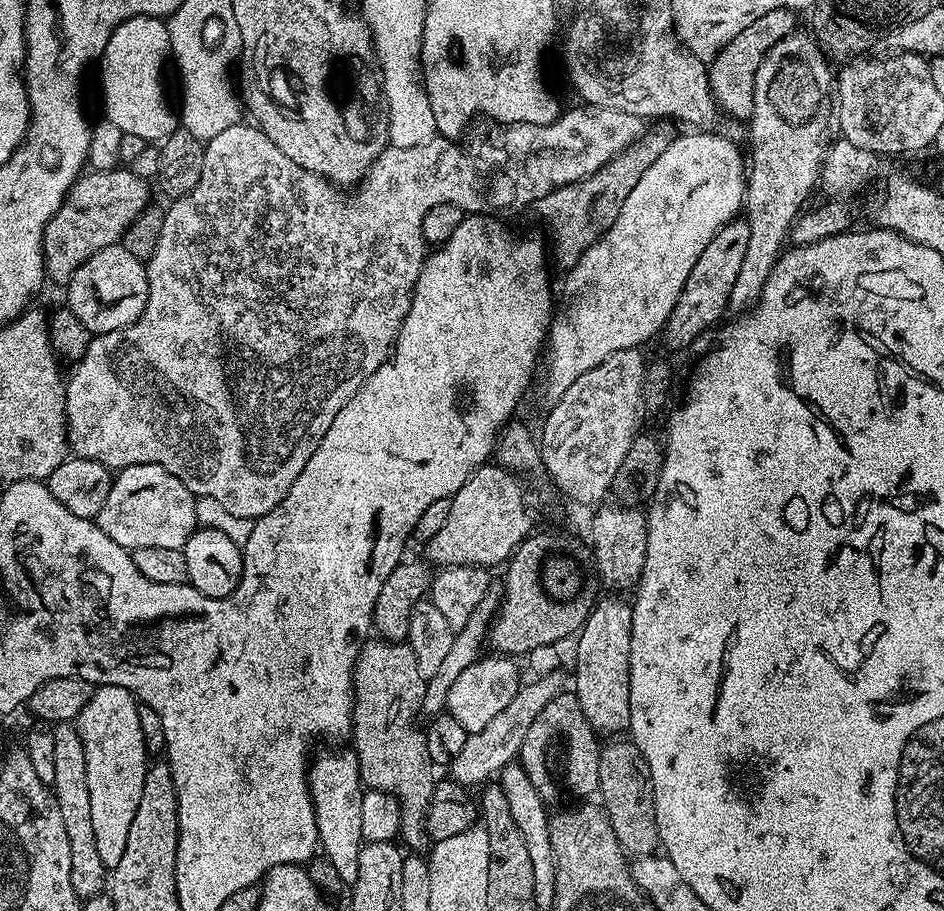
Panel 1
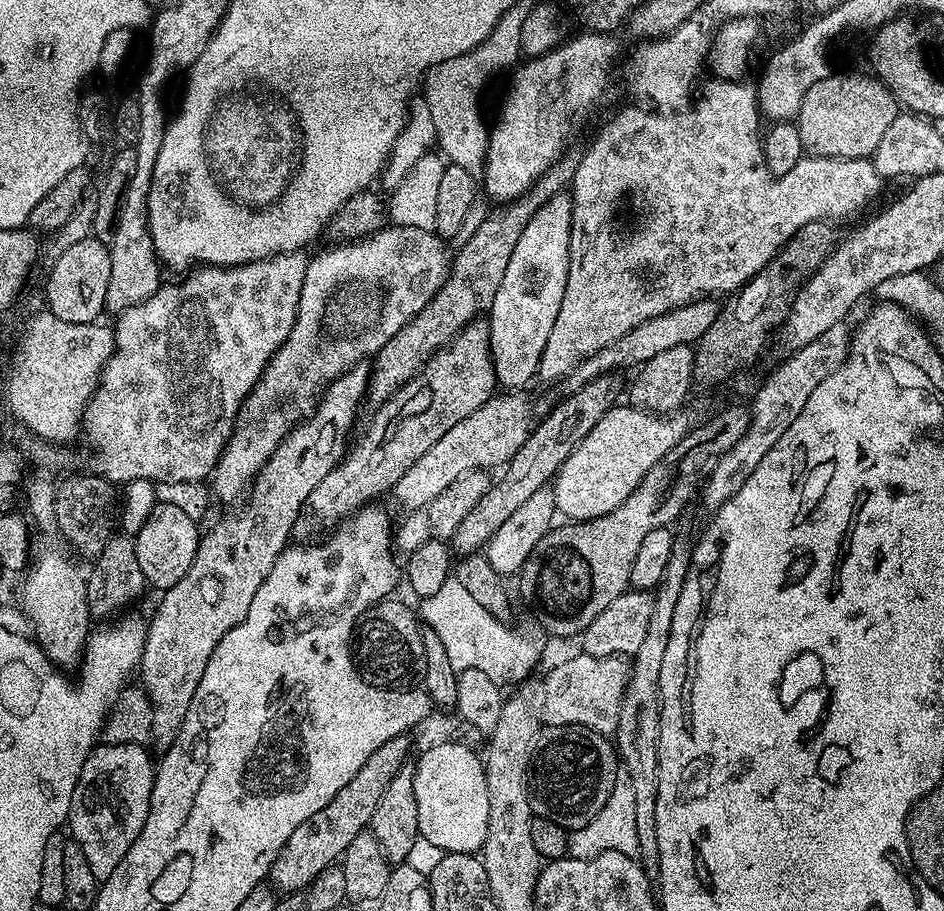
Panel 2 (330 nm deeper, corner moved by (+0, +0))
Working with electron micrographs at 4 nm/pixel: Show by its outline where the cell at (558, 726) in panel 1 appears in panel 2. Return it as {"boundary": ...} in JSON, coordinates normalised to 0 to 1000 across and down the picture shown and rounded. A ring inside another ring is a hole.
{"boundary":[[[577,798],[568,809],[559,845],[559,879],[565,896],[573,896],[603,911],[621,908],[650,866],[655,831],[641,809],[622,799]]]}

